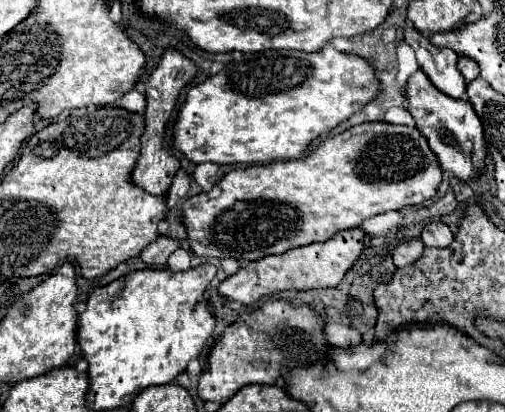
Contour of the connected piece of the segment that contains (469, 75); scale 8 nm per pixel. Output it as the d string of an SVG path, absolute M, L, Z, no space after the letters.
M459 57L457 67L467 83L471 83L473 79L479 77L479 65L475 65L475 61L471 61L471 57Z

